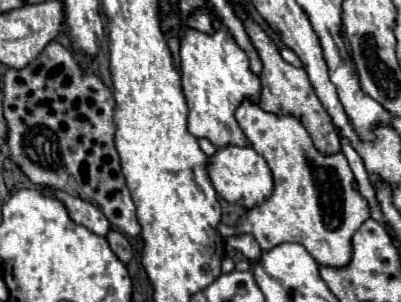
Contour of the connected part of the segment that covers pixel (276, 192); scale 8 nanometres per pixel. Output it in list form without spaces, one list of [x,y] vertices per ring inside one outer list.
[[[249,100],[237,108],[235,118],[251,146],[267,160],[275,188],[261,206],[247,210],[237,226],[219,224],[219,234],[223,238],[251,234],[263,252],[285,242],[297,242],[305,246],[321,266],[347,266],[353,256],[353,234],[361,228],[361,222],[369,220],[369,206],[351,184],[353,172],[347,158],[343,154],[323,156],[297,118],[267,114]]]

